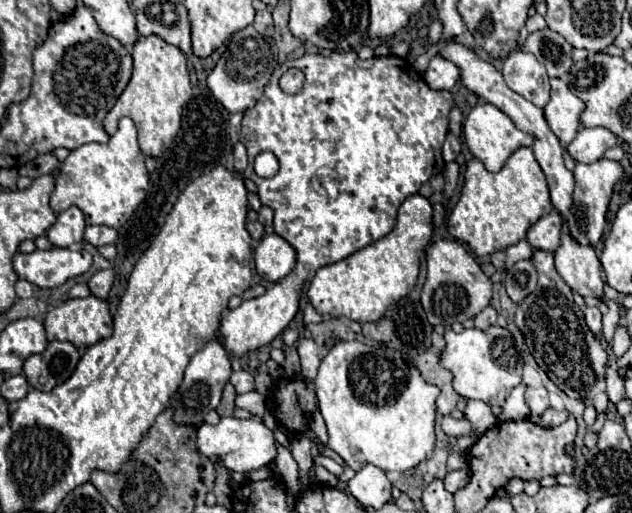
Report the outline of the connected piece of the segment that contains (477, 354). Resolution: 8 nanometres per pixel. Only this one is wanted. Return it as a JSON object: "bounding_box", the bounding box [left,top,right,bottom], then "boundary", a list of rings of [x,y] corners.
{"bounding_box":[438,325,522,405],"boundary":[[[492,325],[488,331],[464,329],[460,333],[444,333],[444,349],[438,353],[440,365],[452,373],[452,387],[464,399],[480,399],[486,405],[504,405],[510,389],[522,381],[522,357],[514,347],[514,337],[508,329]]]}

